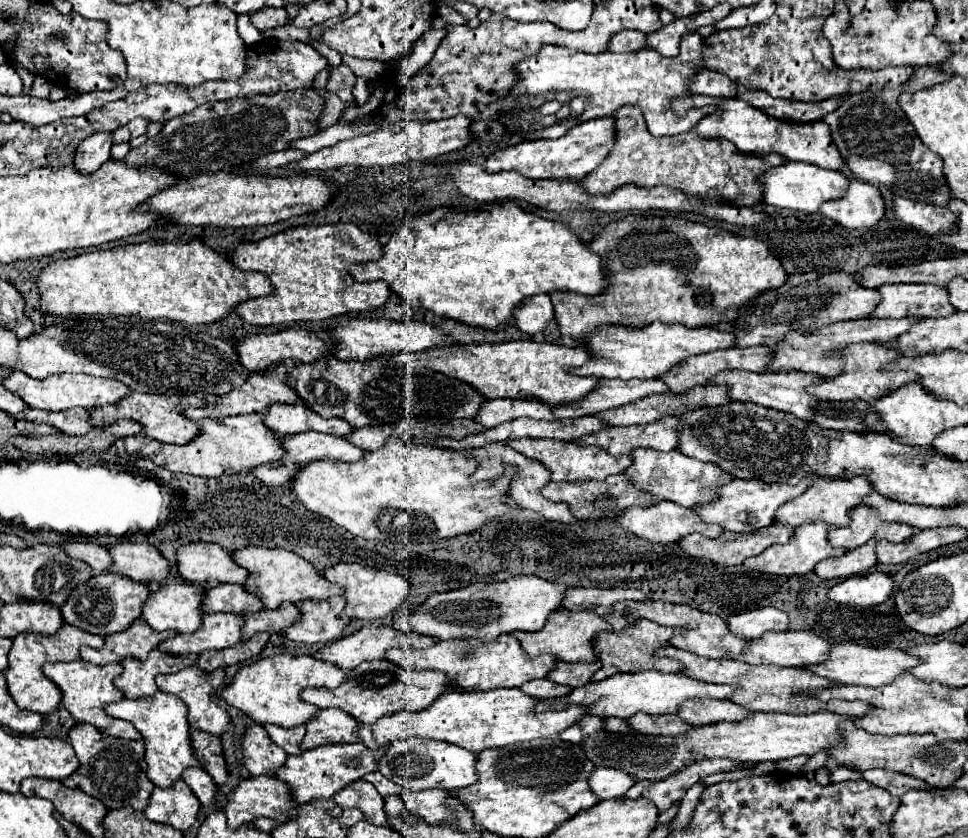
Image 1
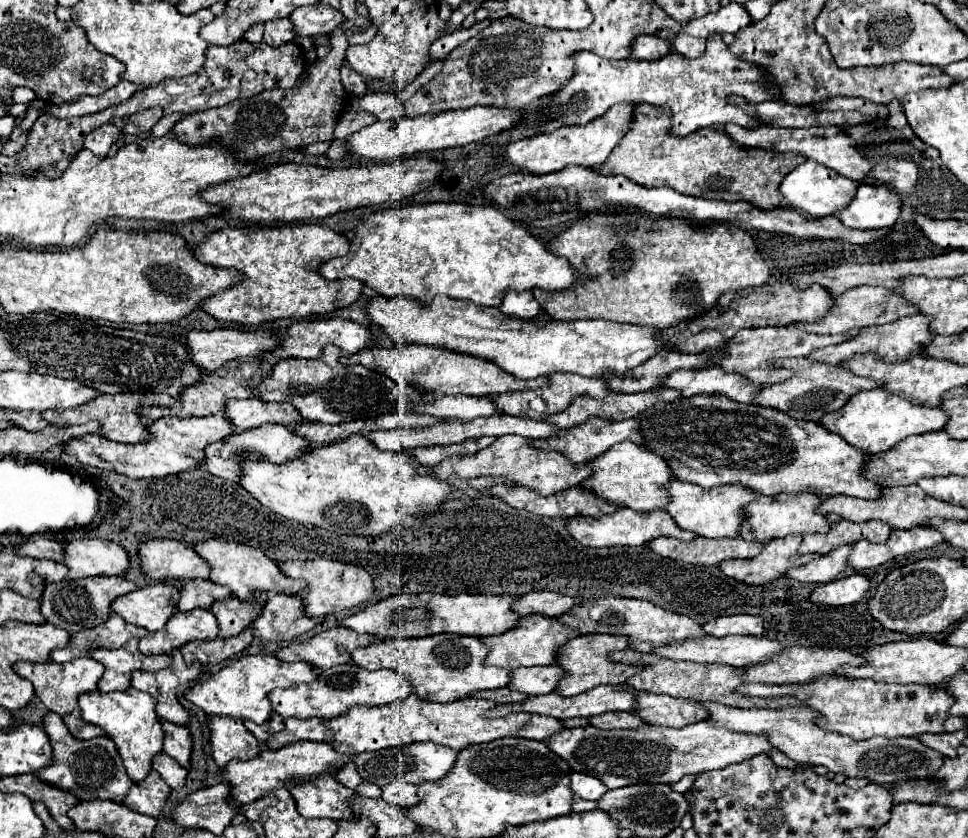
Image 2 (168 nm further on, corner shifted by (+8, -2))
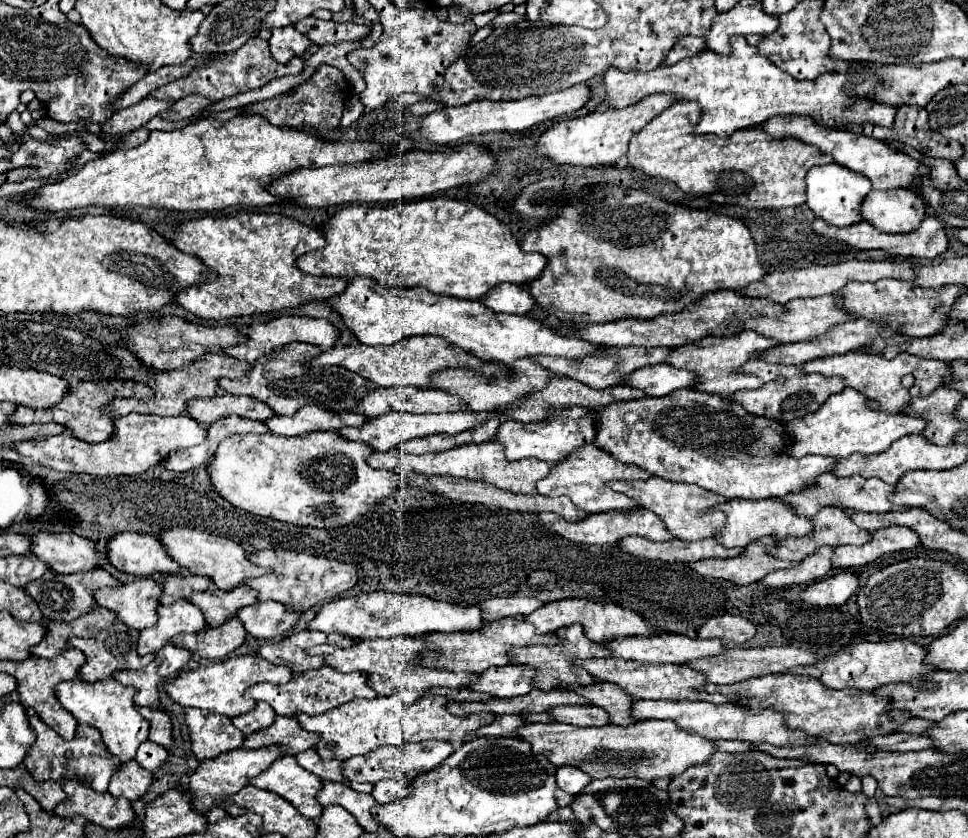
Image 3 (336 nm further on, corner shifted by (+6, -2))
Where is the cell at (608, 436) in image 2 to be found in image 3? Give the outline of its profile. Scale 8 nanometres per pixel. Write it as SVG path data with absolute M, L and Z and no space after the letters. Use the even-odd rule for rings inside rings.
M571 407L559 415L553 415L551 419L543 423L519 423L519 421L503 421L497 431L497 439L505 443L507 459L525 459L535 457L539 461L547 463L559 463L567 459L571 453L575 453L579 447L595 443L597 435L597 415L595 411L587 407Z

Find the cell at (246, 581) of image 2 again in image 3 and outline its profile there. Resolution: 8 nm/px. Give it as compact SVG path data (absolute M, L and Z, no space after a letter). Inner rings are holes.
M173 527L169 531L165 531L161 535L163 545L167 547L167 553L185 569L189 569L193 575L207 575L213 579L213 583L221 589L221 591L231 591L239 585L243 585L243 581L247 579L255 579L255 577L263 577L267 575L267 569L255 565L249 561L249 555L245 553L245 549L231 541L231 539L223 539L223 537L215 537L203 531L195 531L195 529L179 529Z

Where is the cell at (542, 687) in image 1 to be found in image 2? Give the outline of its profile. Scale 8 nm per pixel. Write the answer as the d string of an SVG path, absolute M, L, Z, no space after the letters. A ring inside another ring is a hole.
M507 687L503 689L489 689L489 691L475 691L469 697L477 697L477 699L489 699L495 703L521 703L527 695L521 695L517 691L509 691Z

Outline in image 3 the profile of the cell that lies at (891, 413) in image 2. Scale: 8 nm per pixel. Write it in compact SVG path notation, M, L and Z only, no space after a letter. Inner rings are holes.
M851 387L843 389L837 395L831 395L815 413L787 423L785 433L791 437L787 451L793 457L803 457L809 453L829 455L829 457L849 457L853 453L861 453L861 455L883 453L899 437L921 433L927 427L927 419L923 417L911 417L901 413L891 415L887 411L869 407L869 403L871 401L863 393Z

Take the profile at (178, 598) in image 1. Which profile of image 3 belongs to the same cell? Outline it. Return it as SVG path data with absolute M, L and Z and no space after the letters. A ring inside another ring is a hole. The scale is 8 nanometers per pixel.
M151 577L135 579L119 587L103 587L95 591L95 601L117 613L119 621L133 629L147 629L157 623L157 607L163 587Z

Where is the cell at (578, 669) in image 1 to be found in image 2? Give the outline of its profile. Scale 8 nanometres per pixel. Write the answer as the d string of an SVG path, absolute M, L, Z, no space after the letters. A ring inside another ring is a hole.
M545 665L545 667L519 667L511 671L509 689L525 695L545 695L553 693L557 681L561 679L561 667Z

